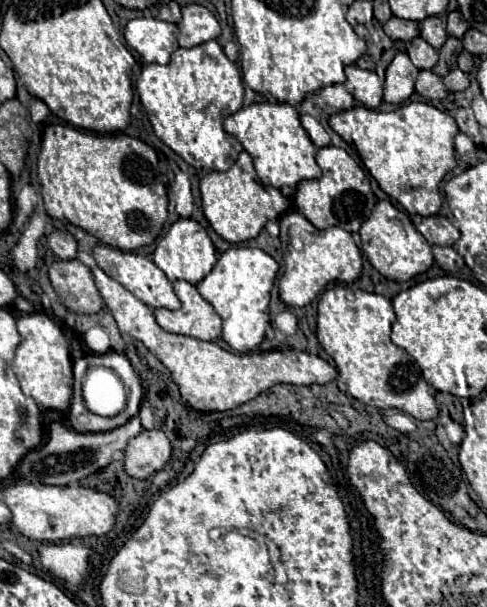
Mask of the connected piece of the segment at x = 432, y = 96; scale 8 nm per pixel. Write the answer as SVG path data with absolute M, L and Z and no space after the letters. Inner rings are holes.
M421 70L415 80L415 90L427 100L441 100L447 96L447 88L441 76L433 74L431 70Z

